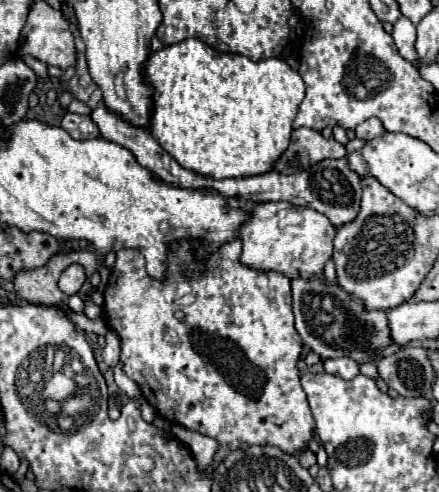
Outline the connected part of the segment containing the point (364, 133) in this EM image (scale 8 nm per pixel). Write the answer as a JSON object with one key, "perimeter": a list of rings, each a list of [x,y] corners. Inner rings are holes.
{"perimeter":[[[369,118],[365,122],[361,122],[357,128],[355,128],[355,136],[361,138],[361,140],[371,140],[371,138],[377,138],[379,134],[383,134],[383,124],[377,120],[377,118]]]}

